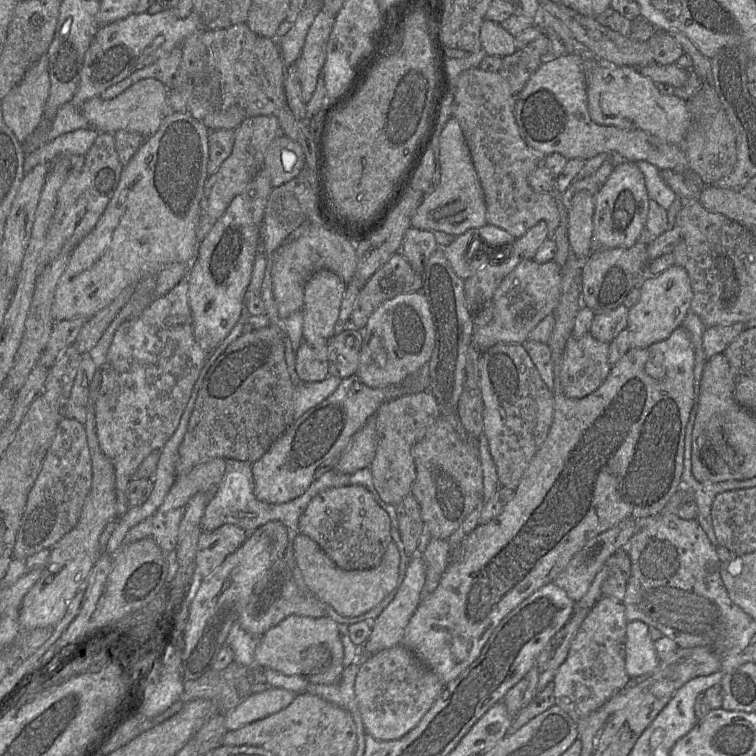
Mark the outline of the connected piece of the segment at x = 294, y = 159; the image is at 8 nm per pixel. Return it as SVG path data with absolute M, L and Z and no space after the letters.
M279 133L269 145L263 167L272 187L297 177L305 166L305 155L300 144Z

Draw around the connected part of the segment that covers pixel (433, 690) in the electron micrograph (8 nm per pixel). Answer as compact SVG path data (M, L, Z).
M399 644L362 659L355 681L355 699L364 729L376 740L397 740L415 728L445 688L440 678Z

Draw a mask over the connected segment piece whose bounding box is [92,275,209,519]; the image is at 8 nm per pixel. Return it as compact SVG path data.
M185 275L169 292L155 297L139 315L123 322L114 334L106 361L100 369L101 381L92 404L96 436L115 470L116 519L129 508L128 483L140 463L152 451L161 450L175 432L209 354L194 335L188 291L189 280Z

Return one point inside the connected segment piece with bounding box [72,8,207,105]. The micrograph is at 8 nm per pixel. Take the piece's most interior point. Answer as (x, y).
(118, 49)

